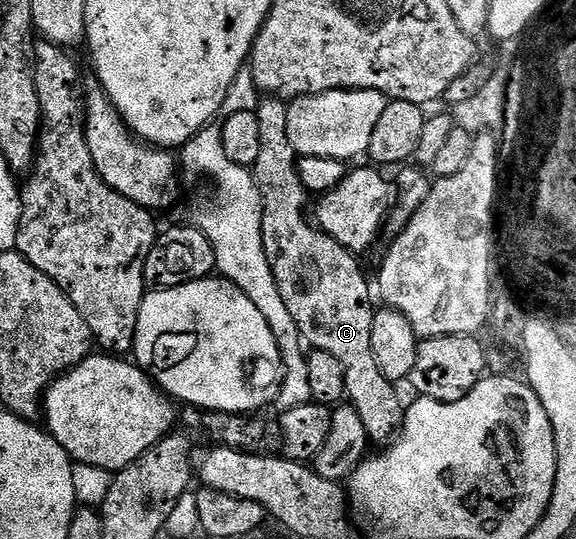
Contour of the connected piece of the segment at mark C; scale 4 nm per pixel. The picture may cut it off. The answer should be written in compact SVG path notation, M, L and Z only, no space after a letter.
M264 97L259 100L255 111L258 117L258 130L262 136L262 149L258 153L258 161L254 168L258 189L261 190L264 212L262 213L262 240L265 245L266 258L274 273L274 281L278 290L294 317L294 322L301 330L303 342L309 348L331 353L342 361L342 369L346 373L346 399L362 417L366 425L366 433L373 444L387 445L396 438L404 425L405 400L400 400L397 384L392 383L378 369L378 361L374 357L374 349L370 345L370 329L374 325L376 311L372 307L374 287L368 284L364 271L355 254L338 245L334 237L320 230L304 210L309 210L310 193L304 188L302 177L298 173L298 156L294 145L290 145L290 132L286 125L288 120L288 103L279 97Z

